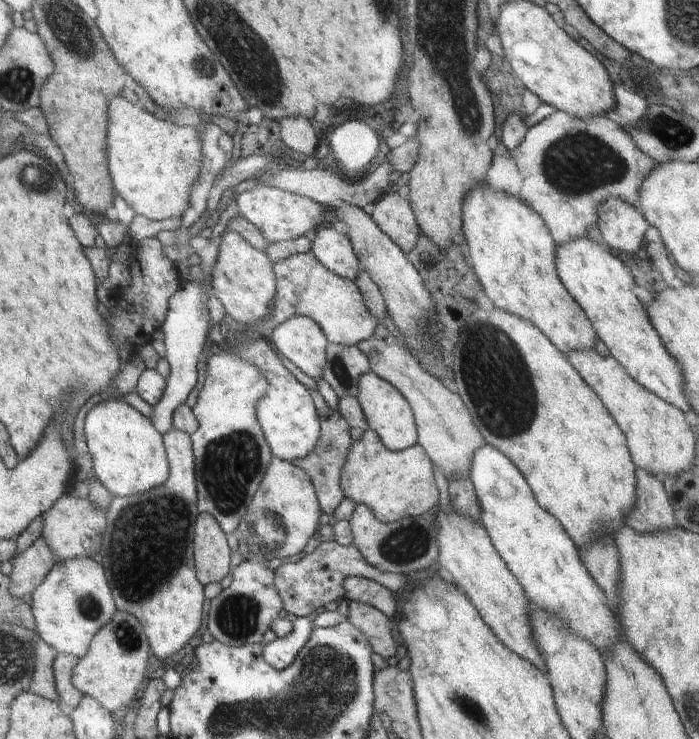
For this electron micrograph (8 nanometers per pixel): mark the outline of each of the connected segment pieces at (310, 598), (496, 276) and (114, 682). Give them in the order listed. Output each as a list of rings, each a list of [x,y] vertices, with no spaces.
[[[324,541],[314,550],[300,560],[283,563],[275,570],[275,585],[283,600],[286,612],[297,617],[307,617],[314,610],[326,606],[328,602],[340,601],[345,598],[343,580],[348,577],[364,577],[386,585],[392,592],[401,594],[412,584],[416,584],[416,575],[399,575],[385,573],[374,568],[365,560],[361,550],[356,545],[344,546],[334,541]]]
[[[486,182],[474,187],[464,202],[462,230],[462,238],[465,240],[474,272],[477,272],[478,278],[482,280],[482,290],[492,300],[494,307],[526,317],[532,324],[537,325],[566,357],[574,351],[594,350],[596,330],[586,316],[585,309],[562,284],[556,270],[558,251],[554,252],[556,244],[549,225],[518,193],[497,191]]]
[[[117,610],[116,616],[94,637],[89,654],[78,663],[75,684],[86,695],[97,698],[107,709],[120,716],[138,698],[142,684],[156,663],[153,645],[142,621],[130,611]]]

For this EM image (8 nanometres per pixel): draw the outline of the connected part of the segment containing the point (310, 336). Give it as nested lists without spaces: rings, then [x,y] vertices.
[[[294,315],[277,324],[270,339],[275,350],[291,360],[304,374],[316,381],[323,378],[328,337],[317,321],[308,316]]]

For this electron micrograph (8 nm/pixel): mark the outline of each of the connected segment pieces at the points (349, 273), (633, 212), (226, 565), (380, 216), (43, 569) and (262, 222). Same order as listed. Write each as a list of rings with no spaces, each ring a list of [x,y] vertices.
[[[324,227],[313,235],[311,251],[330,272],[354,281],[360,274],[361,262],[350,241],[334,227]]]
[[[614,197],[602,204],[596,223],[608,248],[620,250],[623,254],[634,254],[648,228],[644,217],[636,206]]]
[[[201,513],[195,539],[197,571],[206,584],[222,582],[230,572],[230,548],[218,519],[213,514]]]
[[[398,191],[384,192],[376,202],[371,216],[403,252],[414,248],[418,236],[419,226],[412,205],[407,194]]]
[[[45,536],[39,538],[26,552],[15,556],[15,567],[10,575],[13,578],[12,594],[31,605],[34,602],[34,592],[48,580],[54,567],[62,561]]]
[[[278,187],[243,190],[236,201],[239,214],[254,224],[270,243],[297,239],[314,228],[322,218],[322,208],[316,201]]]

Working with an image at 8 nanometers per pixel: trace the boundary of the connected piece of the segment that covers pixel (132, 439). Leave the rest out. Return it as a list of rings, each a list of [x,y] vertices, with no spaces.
[[[110,397],[96,404],[85,418],[85,436],[92,454],[94,472],[114,497],[146,494],[167,482],[171,462],[165,445],[165,436],[154,426],[150,417],[128,404],[122,397]]]

